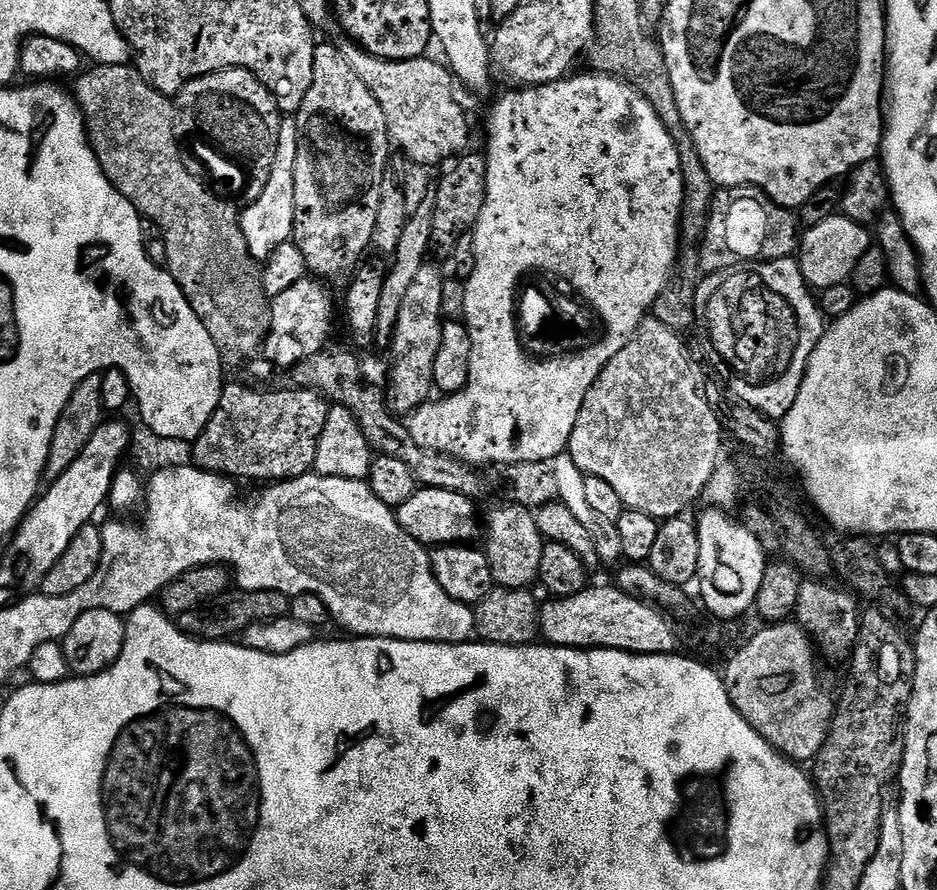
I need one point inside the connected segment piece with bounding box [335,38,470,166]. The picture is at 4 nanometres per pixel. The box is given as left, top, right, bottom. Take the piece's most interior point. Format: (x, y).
(424, 119)

